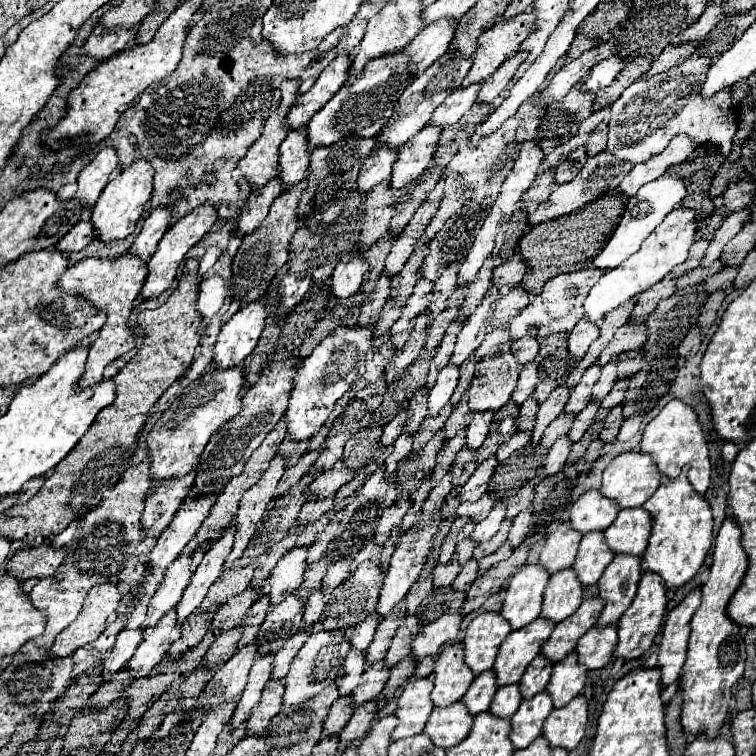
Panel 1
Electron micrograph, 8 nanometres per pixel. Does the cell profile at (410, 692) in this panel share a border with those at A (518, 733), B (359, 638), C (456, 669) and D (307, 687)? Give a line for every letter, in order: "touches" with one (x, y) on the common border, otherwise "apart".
A: apart
B: apart
C: touches (431, 691)
D: apart

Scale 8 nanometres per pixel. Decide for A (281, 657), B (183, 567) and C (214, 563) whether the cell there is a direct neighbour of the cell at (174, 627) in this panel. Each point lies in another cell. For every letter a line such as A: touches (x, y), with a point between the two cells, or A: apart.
A: apart
B: touches (160, 618)
C: touches (177, 615)

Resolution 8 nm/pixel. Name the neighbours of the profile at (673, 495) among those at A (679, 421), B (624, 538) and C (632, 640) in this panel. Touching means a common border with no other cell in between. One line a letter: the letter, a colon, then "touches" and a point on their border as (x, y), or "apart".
A: touches (692, 486)
B: touches (650, 529)
C: touches (657, 575)

